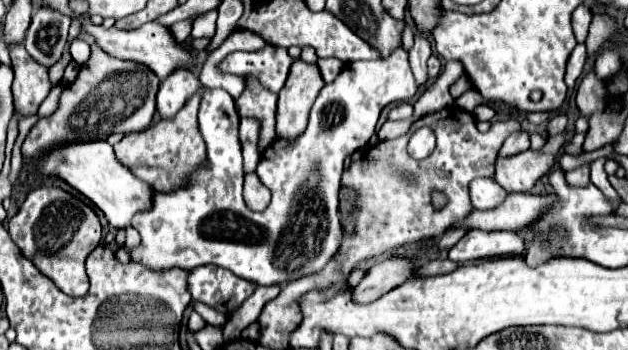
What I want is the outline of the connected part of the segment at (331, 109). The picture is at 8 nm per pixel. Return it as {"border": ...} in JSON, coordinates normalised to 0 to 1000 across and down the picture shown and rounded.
{"border":[[[635,134],[616,169],[553,180],[546,203],[537,214],[537,226],[511,254],[495,311],[489,374],[470,403],[438,403],[438,414],[432,414],[419,437],[409,471],[409,506],[432,546],[432,580],[416,609],[393,597],[387,574],[387,454],[384,409],[381,409],[381,329],[374,311],[374,289],[361,260],[323,249],[317,220],[301,197],[279,203],[279,214],[269,214],[253,243],[250,317],[256,340],[275,340],[279,323],[320,254],[323,271],[317,300],[317,374],[330,420],[330,454],[311,494],[304,494],[301,517],[291,534],[282,534],[279,546],[269,551],[244,546],[240,597],[215,609],[209,649],[221,660],[225,700],[209,711],[209,740],[237,757],[247,774],[272,769],[272,763],[288,763],[301,774],[317,757],[336,751],[365,769],[377,791],[393,797],[406,814],[447,814],[508,780],[540,717],[543,637],[537,597],[540,591],[537,551],[543,534],[543,489],[549,454],[562,443],[572,420],[588,409],[591,386],[597,380],[604,323],[613,300],[619,300],[623,289],[648,289],[664,266],[664,237],[651,191],[648,151]]]}

